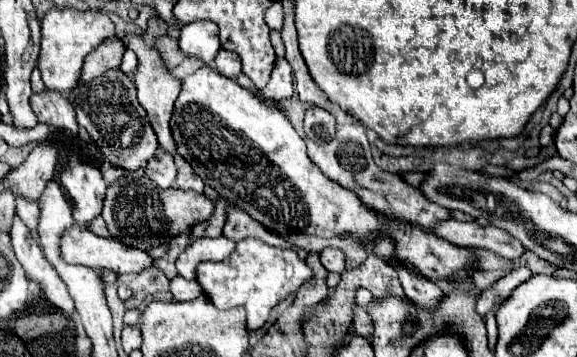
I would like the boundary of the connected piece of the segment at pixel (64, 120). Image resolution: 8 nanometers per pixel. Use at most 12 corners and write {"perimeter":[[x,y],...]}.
{"perimeter":[[35,92],[39,122],[77,134],[75,110],[61,92]]}

